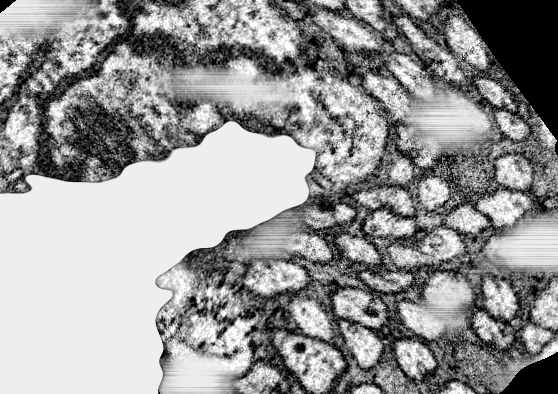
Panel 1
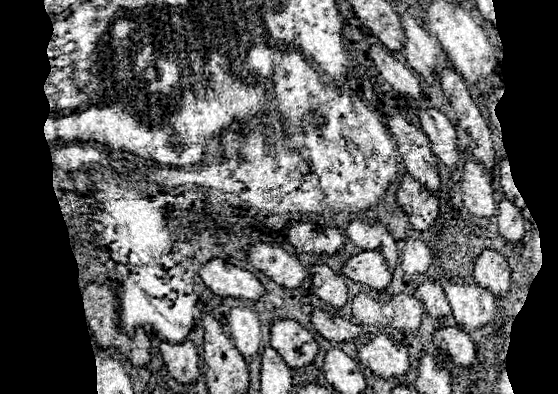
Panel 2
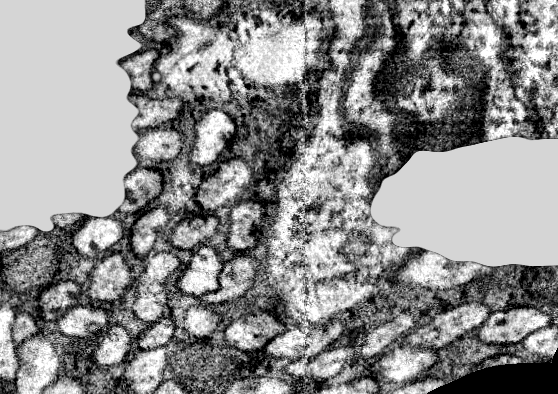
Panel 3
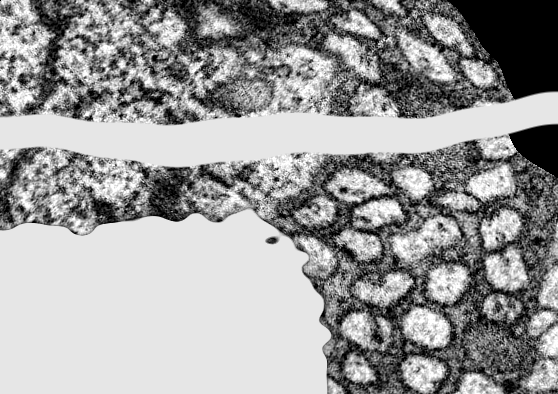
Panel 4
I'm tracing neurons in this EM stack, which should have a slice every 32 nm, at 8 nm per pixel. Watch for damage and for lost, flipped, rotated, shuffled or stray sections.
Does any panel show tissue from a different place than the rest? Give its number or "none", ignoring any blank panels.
none

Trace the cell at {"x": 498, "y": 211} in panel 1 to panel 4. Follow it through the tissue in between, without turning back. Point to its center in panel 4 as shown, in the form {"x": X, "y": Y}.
{"x": 501, "y": 179}

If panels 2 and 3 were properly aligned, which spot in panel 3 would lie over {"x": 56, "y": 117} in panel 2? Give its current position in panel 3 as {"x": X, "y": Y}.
{"x": 391, "y": 0}

